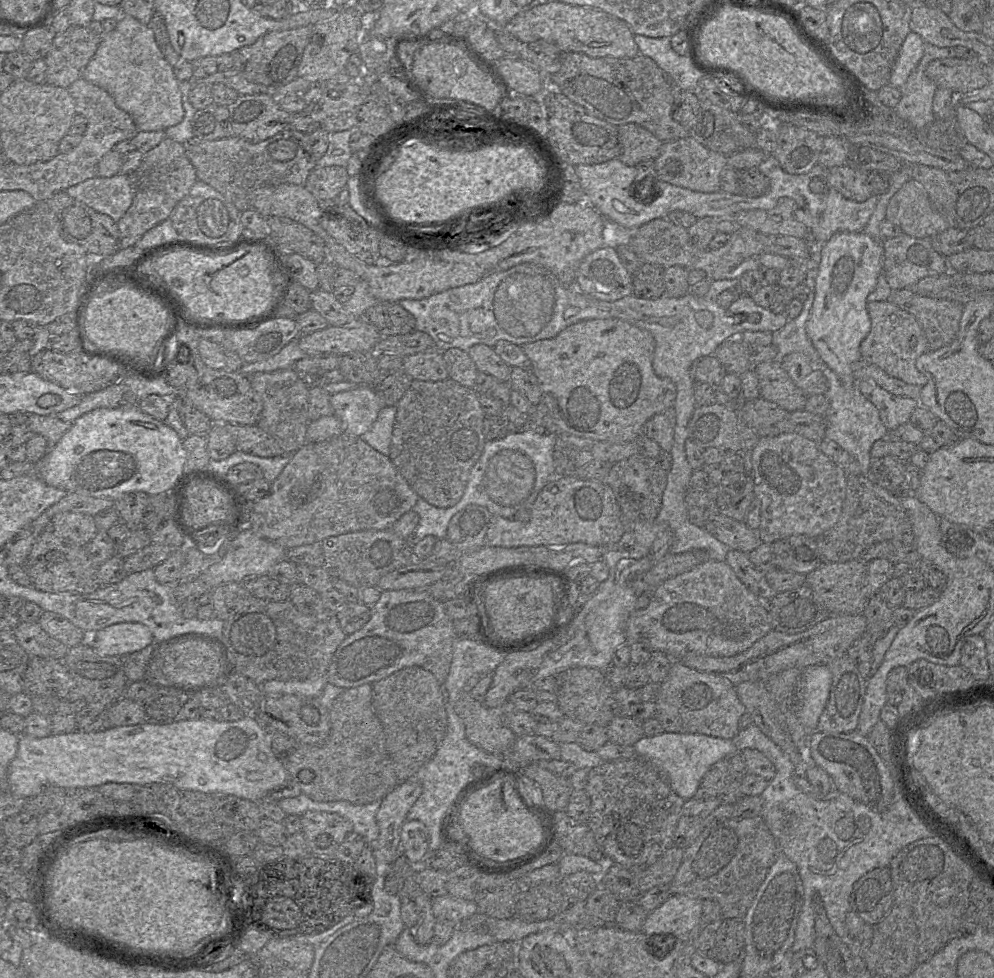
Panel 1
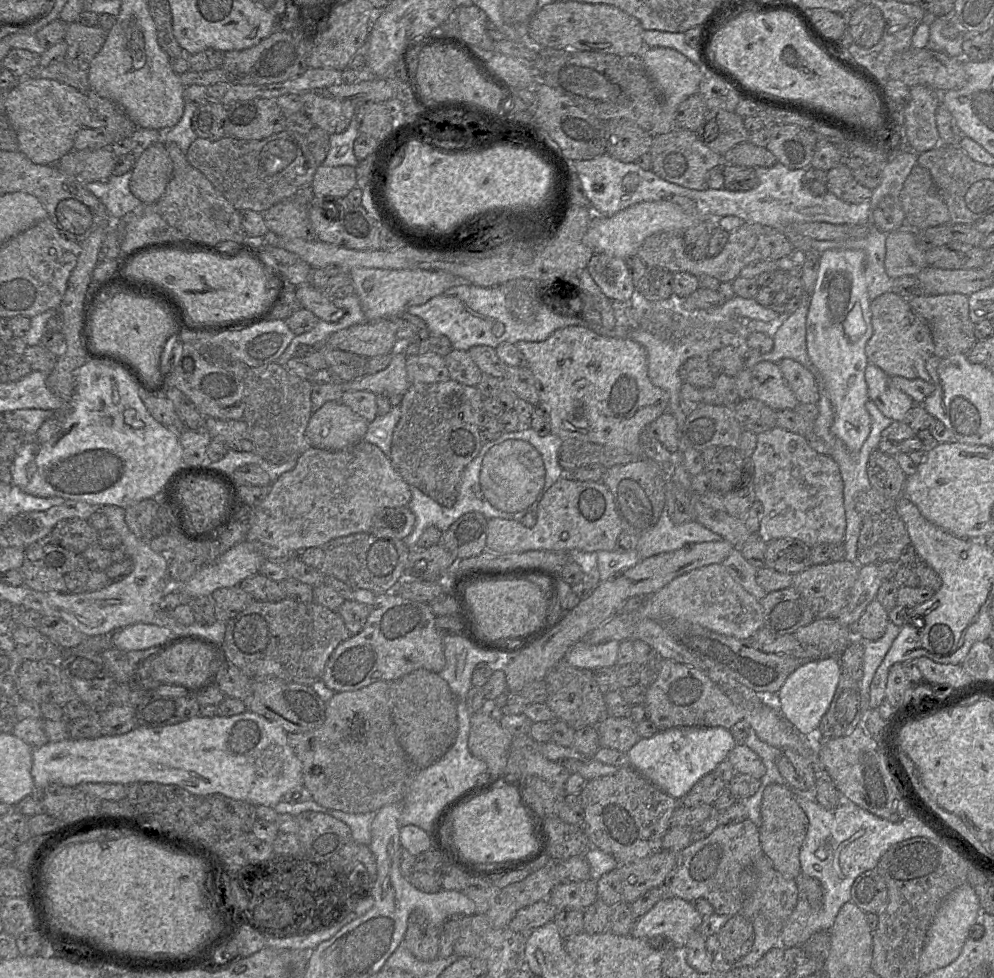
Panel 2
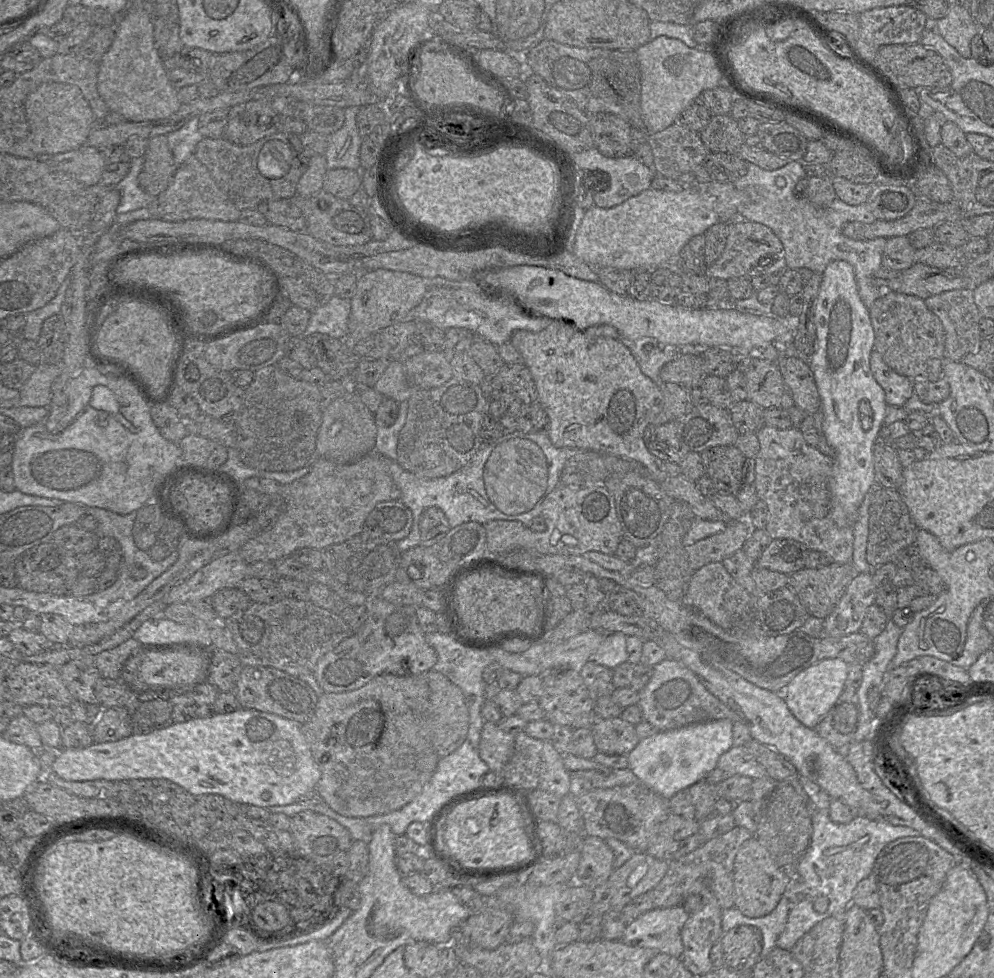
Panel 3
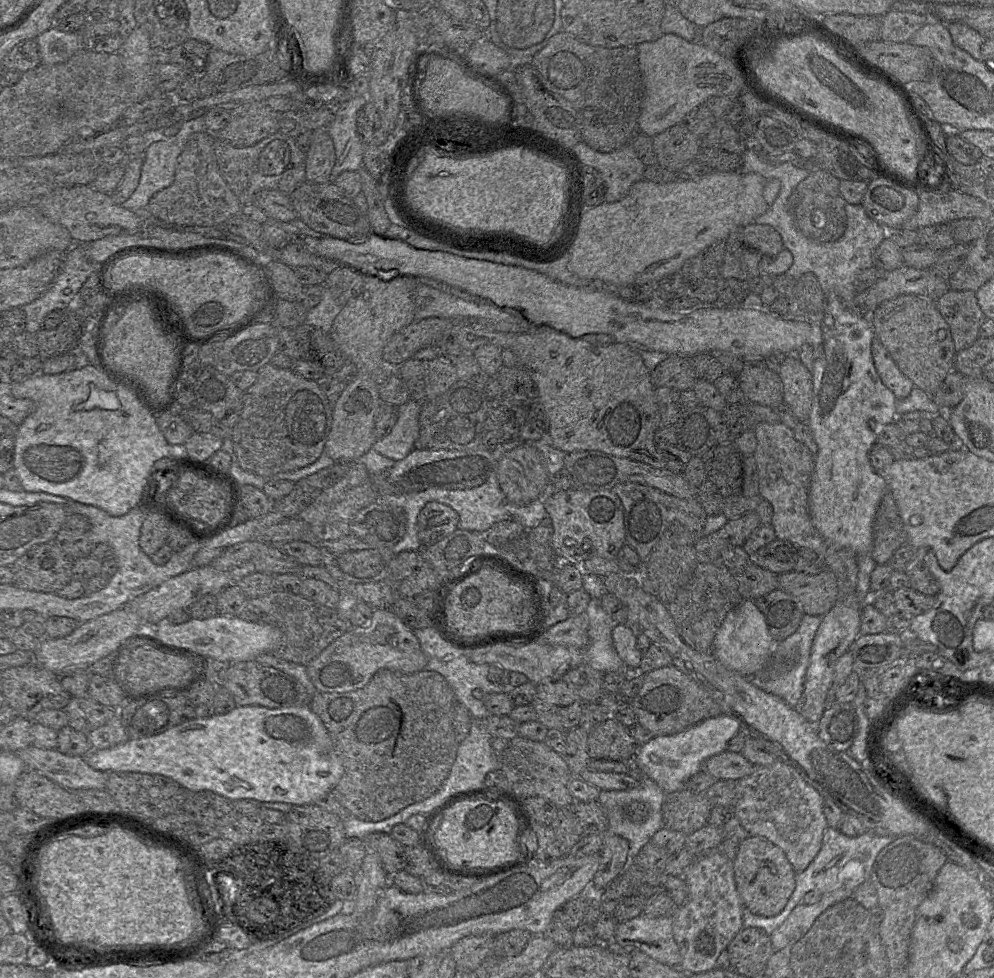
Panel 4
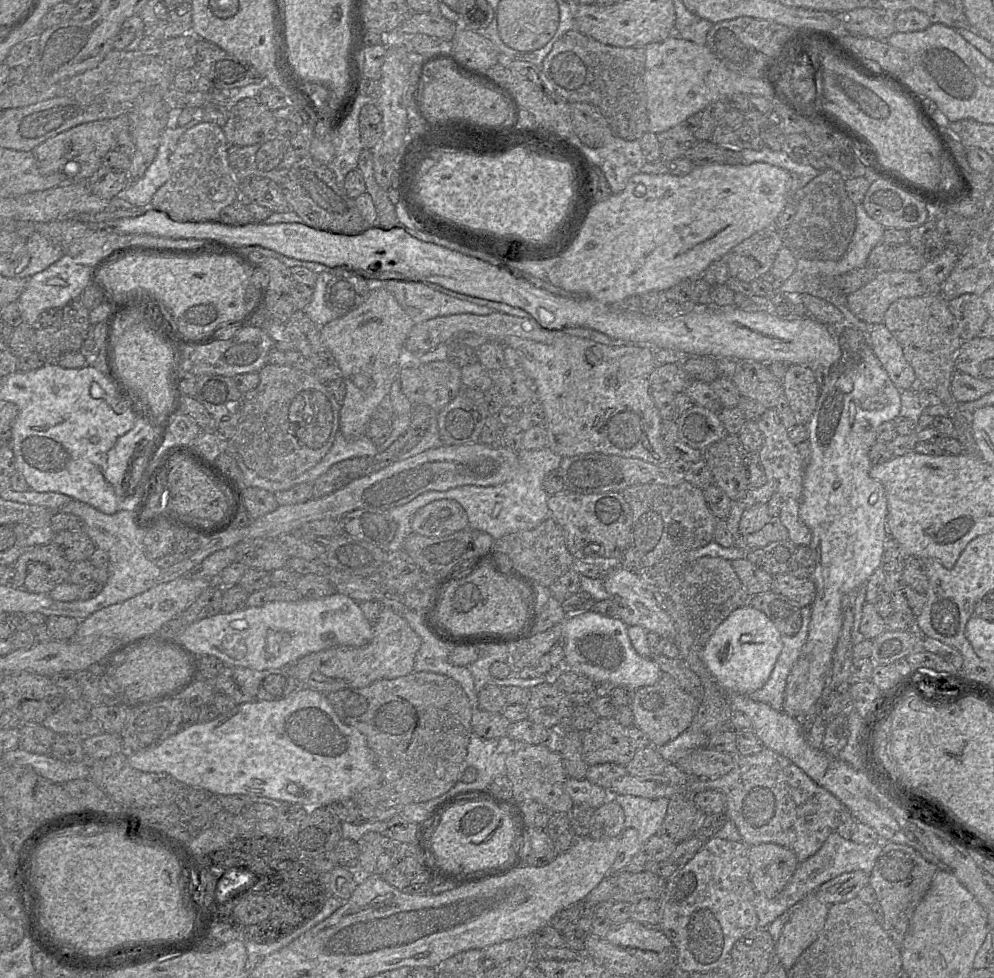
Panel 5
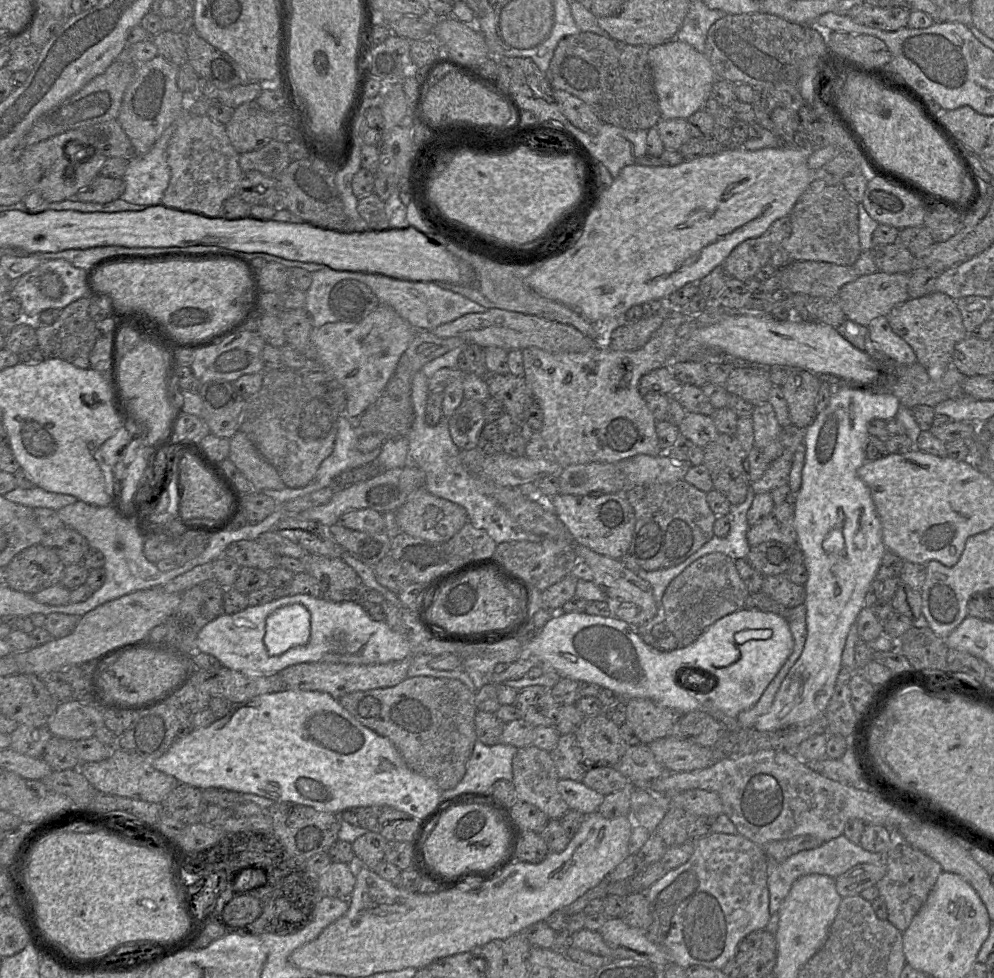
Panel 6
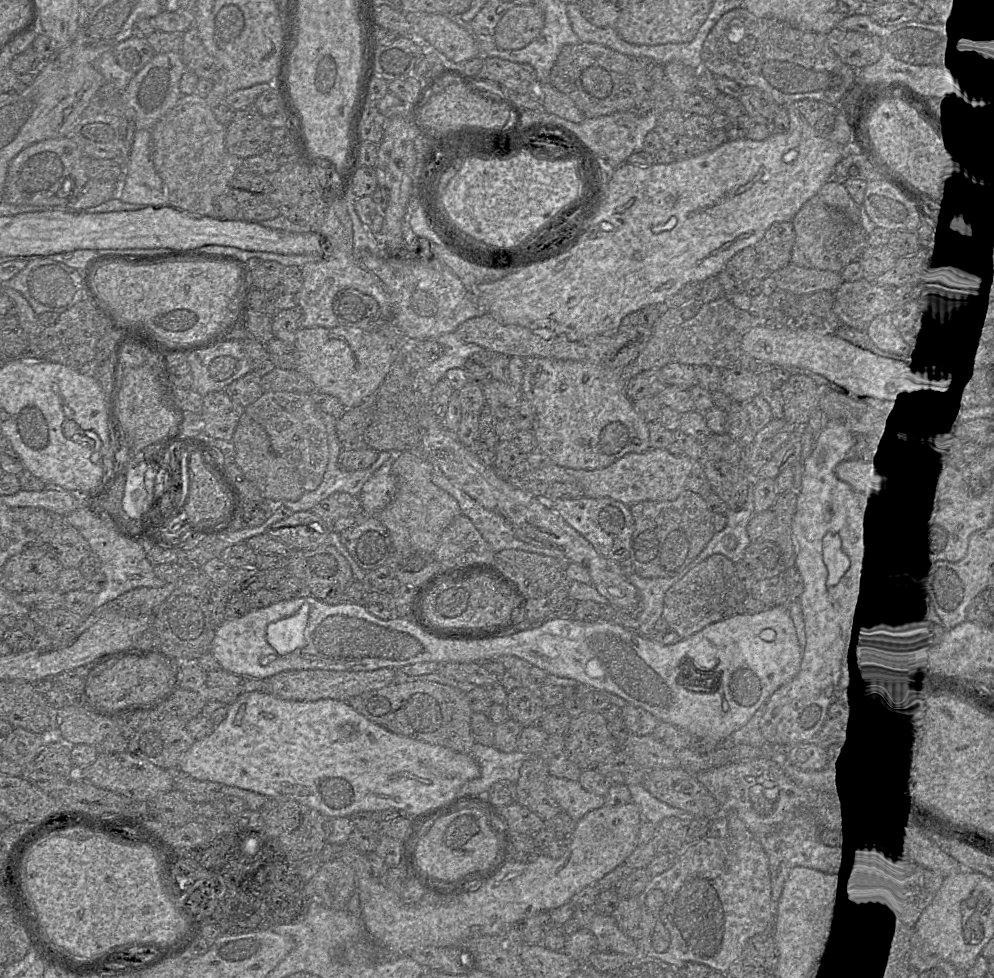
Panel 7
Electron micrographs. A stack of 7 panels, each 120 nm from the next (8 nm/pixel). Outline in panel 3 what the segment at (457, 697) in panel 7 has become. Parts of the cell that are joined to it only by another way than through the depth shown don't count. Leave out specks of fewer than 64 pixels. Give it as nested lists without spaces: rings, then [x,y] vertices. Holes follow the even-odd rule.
[[[382,674],[359,689],[324,693],[302,732],[320,770],[316,791],[335,812],[369,817],[400,809],[434,774],[440,757],[426,732],[429,685],[426,674]]]

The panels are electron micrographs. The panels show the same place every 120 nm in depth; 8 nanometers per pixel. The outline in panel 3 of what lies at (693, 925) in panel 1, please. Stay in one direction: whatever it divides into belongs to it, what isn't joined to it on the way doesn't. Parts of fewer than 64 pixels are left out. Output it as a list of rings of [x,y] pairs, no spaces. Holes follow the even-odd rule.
[[[682,905],[652,908],[627,923],[621,941],[681,959],[684,951],[681,931],[689,916]]]

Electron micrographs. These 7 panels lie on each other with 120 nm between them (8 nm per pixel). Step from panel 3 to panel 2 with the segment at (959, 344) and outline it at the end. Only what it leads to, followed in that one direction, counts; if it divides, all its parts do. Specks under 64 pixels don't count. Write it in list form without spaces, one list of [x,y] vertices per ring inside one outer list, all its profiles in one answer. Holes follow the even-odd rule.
[[[961,293],[942,295],[917,295],[908,298],[913,310],[920,315],[930,327],[934,343],[934,355],[948,357],[958,353],[967,353],[977,341],[975,324],[969,316],[968,296]]]

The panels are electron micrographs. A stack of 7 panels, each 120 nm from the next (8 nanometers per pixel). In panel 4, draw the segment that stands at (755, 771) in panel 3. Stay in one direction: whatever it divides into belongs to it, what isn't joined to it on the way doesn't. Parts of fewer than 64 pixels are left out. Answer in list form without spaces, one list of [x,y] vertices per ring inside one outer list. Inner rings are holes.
[[[723,751],[707,758],[702,770],[717,780],[738,781],[749,776],[755,766],[742,753]]]

